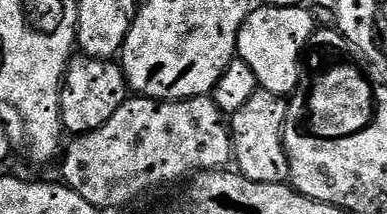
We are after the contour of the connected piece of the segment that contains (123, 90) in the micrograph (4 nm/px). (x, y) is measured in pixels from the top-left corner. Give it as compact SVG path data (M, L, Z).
M86 56L77 58L67 67L59 96L63 129L75 136L101 128L101 124L105 124L105 120L109 120L109 116L113 116L113 112L117 112L117 108L121 108L121 104L129 97L127 79L123 77L122 69L114 61Z

